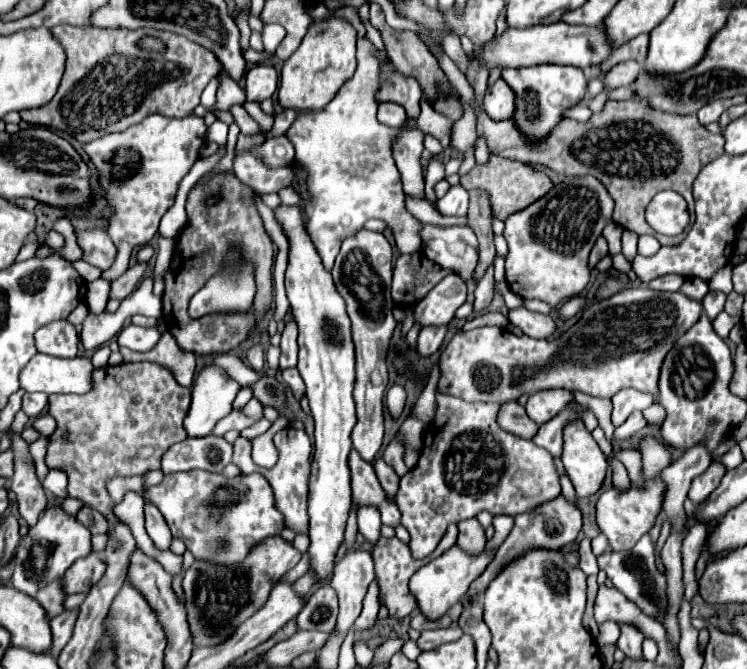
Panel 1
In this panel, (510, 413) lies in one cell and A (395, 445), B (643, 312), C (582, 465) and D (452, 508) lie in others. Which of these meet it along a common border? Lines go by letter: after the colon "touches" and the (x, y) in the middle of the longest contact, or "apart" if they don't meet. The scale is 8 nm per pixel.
A: apart
B: touches (508, 402)
C: apart
D: touches (508, 430)

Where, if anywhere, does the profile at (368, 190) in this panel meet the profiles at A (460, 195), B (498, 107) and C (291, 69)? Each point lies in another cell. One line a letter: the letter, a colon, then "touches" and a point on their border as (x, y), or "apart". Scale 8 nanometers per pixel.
A: apart
B: apart
C: touches (340, 86)

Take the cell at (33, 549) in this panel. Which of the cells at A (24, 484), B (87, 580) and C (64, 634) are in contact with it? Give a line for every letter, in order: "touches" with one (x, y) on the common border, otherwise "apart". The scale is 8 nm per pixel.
A: touches (40, 516)
B: touches (70, 567)
C: touches (56, 615)

